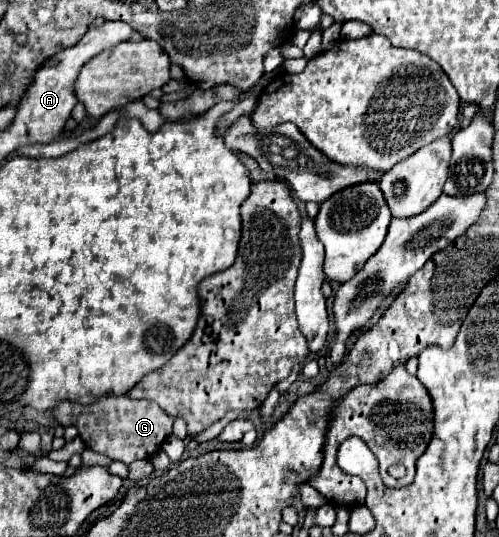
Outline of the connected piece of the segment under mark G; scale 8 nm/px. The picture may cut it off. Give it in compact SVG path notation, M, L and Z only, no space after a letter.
M127 394L103 396L91 404L61 402L53 410L53 416L59 420L61 426L69 426L69 424L77 426L79 436L89 448L109 456L111 460L121 460L125 464L151 458L157 450L161 450L165 438L171 434L175 420L157 402L133 400Z

